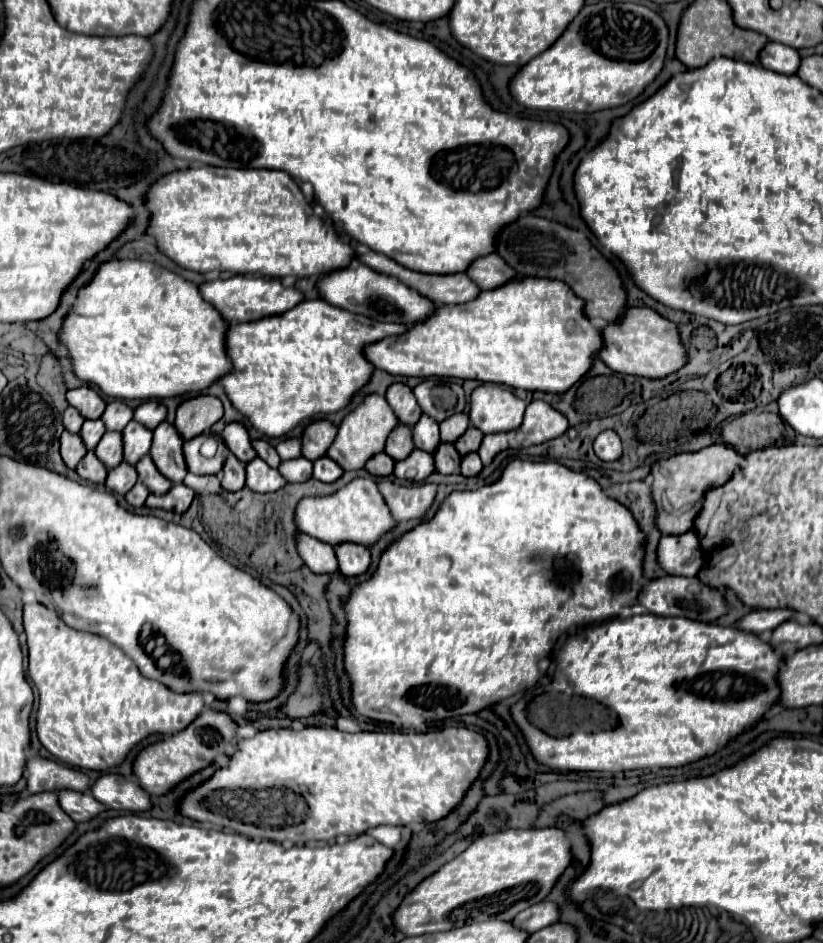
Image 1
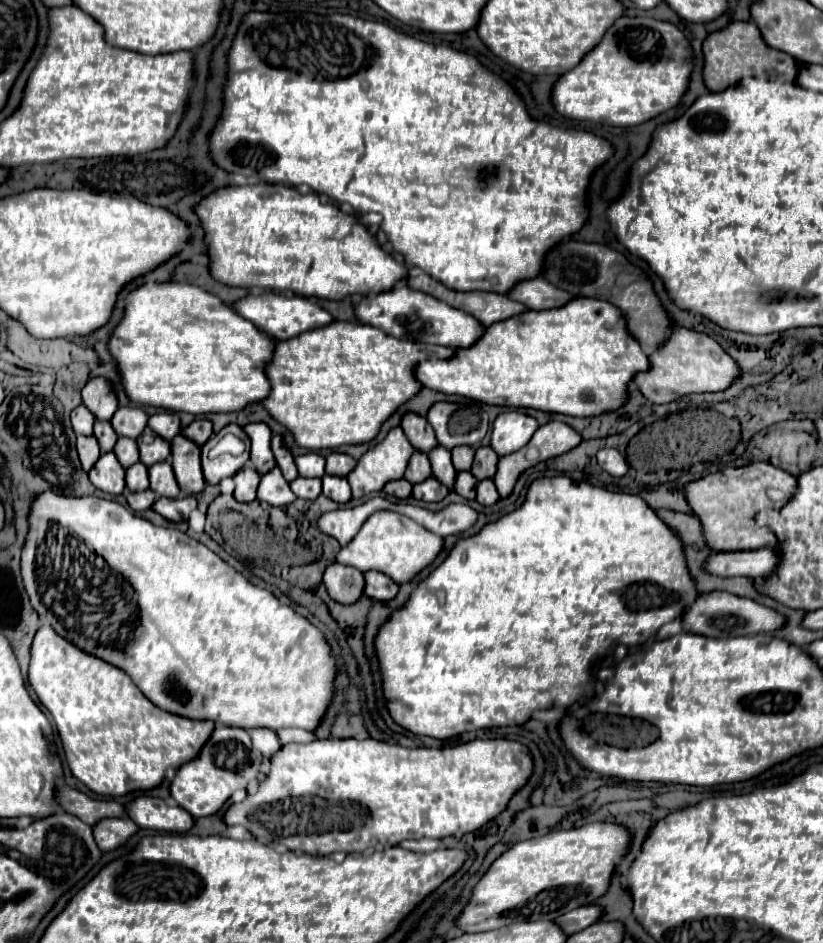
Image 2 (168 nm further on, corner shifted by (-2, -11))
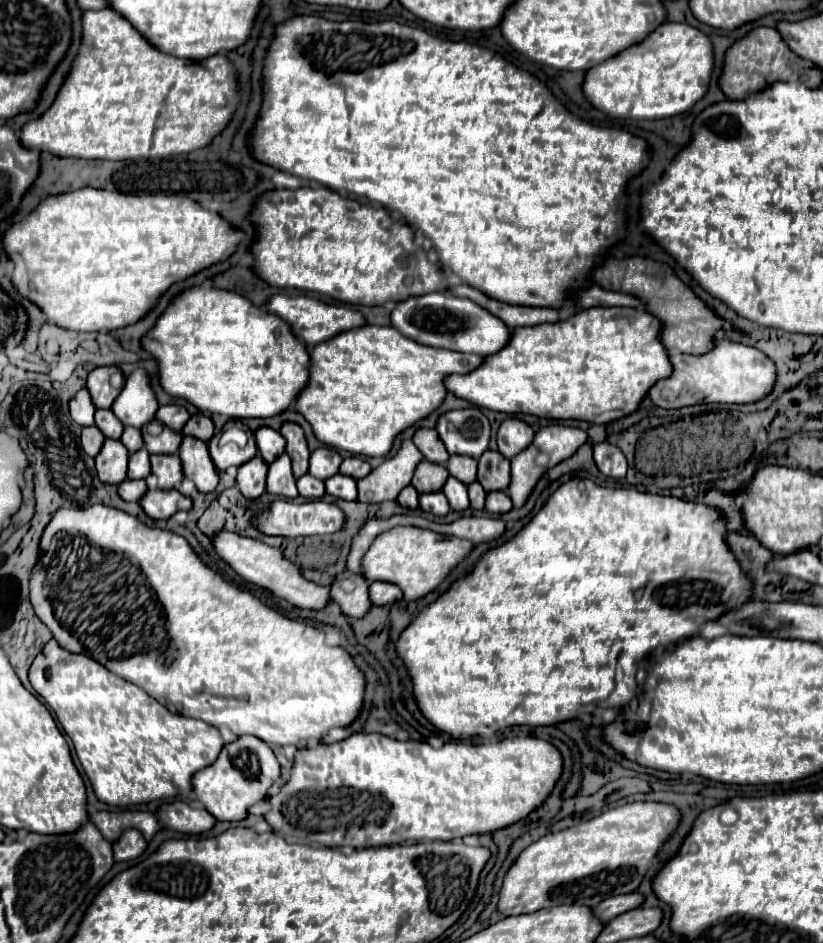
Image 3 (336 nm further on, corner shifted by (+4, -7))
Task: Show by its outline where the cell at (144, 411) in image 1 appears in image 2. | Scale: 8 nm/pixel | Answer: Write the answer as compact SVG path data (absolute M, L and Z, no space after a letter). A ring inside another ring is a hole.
M156 413L148 419L148 427L162 439L170 441L180 433L180 419L176 413Z

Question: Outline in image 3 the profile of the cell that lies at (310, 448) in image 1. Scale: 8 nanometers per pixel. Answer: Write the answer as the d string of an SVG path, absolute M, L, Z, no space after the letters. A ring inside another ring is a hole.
M360 457L344 459L344 463L342 463L342 467L340 467L340 473L342 473L342 475L354 477L354 479L362 479L362 477L366 477L370 471L372 471L372 467L370 467L364 459L360 459Z

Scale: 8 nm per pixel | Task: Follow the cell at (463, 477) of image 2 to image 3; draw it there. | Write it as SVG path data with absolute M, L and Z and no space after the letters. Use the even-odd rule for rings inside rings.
M476 481L476 483L470 483L468 495L470 495L470 505L472 505L472 509L484 509L486 491L482 489L482 485L480 485L478 481Z

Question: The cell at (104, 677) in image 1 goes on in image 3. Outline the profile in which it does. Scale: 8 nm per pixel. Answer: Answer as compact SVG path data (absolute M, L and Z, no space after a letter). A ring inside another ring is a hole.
M54 639L34 659L30 667L30 683L56 713L60 725L72 739L76 755L94 787L94 793L102 803L112 807L130 807L158 799L170 799L178 797L182 791L192 793L192 777L202 767L212 765L224 747L216 727L210 727L200 719L190 719L168 711L138 685L106 671L106 667L86 655L74 655L58 647Z

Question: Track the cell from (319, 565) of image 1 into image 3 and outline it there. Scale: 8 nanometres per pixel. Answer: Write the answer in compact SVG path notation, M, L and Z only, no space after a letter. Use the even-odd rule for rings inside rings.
M358 575L354 577L354 593L346 593L340 587L340 579L342 577L338 577L334 581L334 585L332 585L332 599L340 605L344 615L356 617L356 619L364 617L370 611L370 607L372 607L372 601L368 597L368 583L366 583L366 579L358 577Z

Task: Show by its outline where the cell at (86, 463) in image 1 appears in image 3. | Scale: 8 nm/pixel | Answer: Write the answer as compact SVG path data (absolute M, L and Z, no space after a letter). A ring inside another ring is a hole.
M106 439L96 457L96 471L104 483L122 483L128 471L128 449L116 439Z

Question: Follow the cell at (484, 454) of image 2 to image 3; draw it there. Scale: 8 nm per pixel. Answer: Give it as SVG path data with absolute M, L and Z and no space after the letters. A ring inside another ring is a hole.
M486 451L478 459L478 481L488 491L506 491L510 485L510 459L498 451Z

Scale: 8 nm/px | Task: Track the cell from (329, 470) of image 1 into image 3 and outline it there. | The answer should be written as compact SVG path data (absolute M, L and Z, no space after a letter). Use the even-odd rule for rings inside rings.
M334 475L330 479L326 479L326 493L334 495L338 499L344 501L356 501L358 499L358 489L356 489L356 481L348 475Z

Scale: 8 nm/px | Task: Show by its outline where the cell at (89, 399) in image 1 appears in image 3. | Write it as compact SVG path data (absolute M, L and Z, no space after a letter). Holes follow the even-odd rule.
M110 365L110 367L98 367L88 375L86 387L98 409L110 409L114 399L118 397L118 393L124 389L122 381L120 381L120 387L114 387L110 381L116 371L120 371L120 369L116 365Z

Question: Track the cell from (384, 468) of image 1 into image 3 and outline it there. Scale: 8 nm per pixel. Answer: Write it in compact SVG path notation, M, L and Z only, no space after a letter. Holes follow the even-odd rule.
M410 485L406 489L402 489L402 495L398 495L398 503L404 507L404 509L418 509L420 503L418 503L418 491Z

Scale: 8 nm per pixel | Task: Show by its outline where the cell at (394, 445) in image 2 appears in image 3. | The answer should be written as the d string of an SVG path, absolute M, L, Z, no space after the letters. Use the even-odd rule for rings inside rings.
M404 441L394 459L384 461L366 479L358 481L358 499L364 503L396 501L400 491L410 485L414 469L422 459L418 447L412 441Z

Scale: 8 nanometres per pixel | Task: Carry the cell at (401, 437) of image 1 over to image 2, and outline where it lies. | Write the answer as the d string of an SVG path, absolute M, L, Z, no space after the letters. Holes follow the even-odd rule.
M414 451L408 459L404 479L408 479L410 483L420 483L420 479L426 479L428 475L432 475L432 469L428 467L428 455L422 451Z

